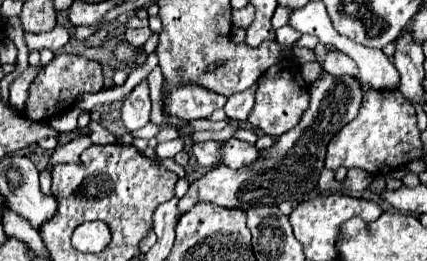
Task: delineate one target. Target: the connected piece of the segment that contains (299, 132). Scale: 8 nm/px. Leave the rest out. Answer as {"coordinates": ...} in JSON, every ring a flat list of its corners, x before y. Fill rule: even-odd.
{"coordinates":[[324,73,322,79,314,81,314,85,310,85,308,91,310,91,310,107,294,129,278,137,278,141,270,149,262,151,262,157,256,163,242,169,230,169,226,165,218,165,210,169,204,177,192,181,188,193,178,201,180,215,190,211,196,203,214,203,228,209,248,211,252,207,262,207,262,205,280,205,282,201,288,199,302,201,304,195,310,193,318,183,318,175,324,167,324,155,330,137,334,137,338,129,342,129,358,115,364,95,358,85,358,79,332,77,328,73]]}

